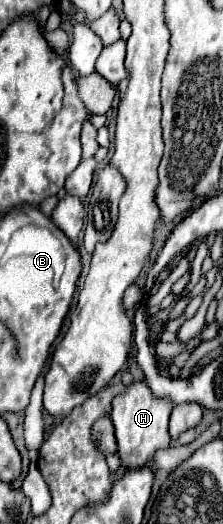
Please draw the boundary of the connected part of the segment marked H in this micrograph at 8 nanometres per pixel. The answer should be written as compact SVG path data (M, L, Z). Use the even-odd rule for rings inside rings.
M136 381L126 387L124 393L116 395L112 401L110 419L116 427L118 439L118 457L126 469L154 467L154 455L158 449L168 449L172 439L168 433L168 417L172 411L172 403L168 399L158 399L152 395L146 381Z

